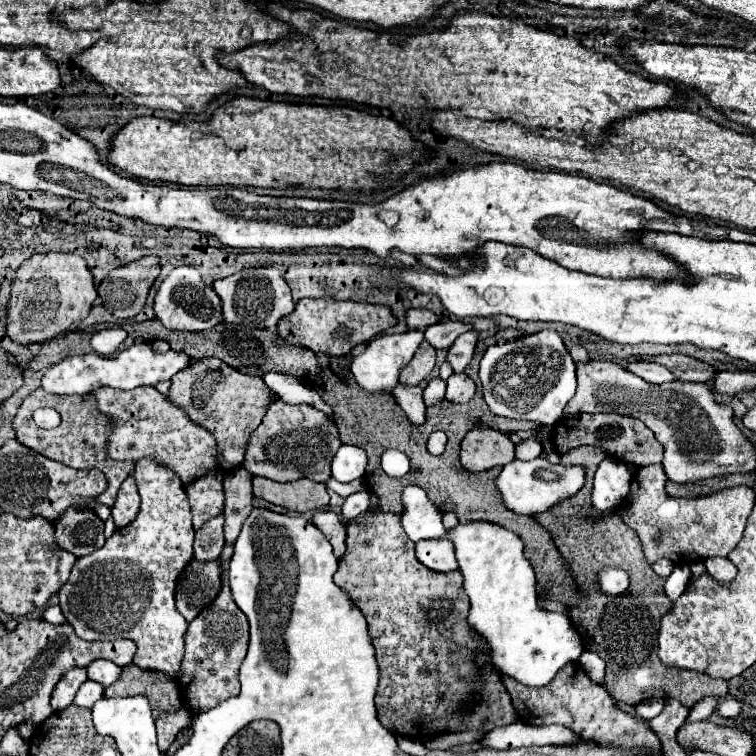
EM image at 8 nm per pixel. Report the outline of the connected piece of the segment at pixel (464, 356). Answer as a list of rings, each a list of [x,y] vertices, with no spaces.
[[[465,332],[455,340],[455,344],[447,350],[447,362],[451,364],[455,374],[461,374],[465,366],[471,362],[477,344],[477,332]]]

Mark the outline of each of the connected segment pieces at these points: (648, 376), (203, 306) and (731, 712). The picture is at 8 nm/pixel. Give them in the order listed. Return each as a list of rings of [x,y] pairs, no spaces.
[[[629,362],[627,370],[651,384],[663,384],[663,382],[675,380],[675,376],[667,368],[659,364],[651,364],[651,362]]]
[[[191,266],[175,268],[159,286],[155,296],[155,316],[169,330],[189,330],[201,332],[219,324],[221,318],[221,300],[211,286],[205,286],[201,274]]]
[[[725,698],[725,700],[719,702],[717,712],[719,712],[721,716],[739,716],[741,708],[743,708],[743,704],[741,704],[739,700],[735,700],[735,698]]]

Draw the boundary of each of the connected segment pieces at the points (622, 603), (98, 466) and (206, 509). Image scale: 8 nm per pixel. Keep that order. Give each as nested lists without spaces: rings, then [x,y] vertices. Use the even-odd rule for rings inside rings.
[[[583,446],[567,452],[561,463],[563,465],[577,464],[585,468],[585,484],[575,496],[561,500],[553,508],[547,510],[545,516],[535,516],[535,520],[551,532],[555,546],[559,548],[561,556],[571,566],[571,572],[579,586],[587,592],[587,600],[581,606],[571,608],[571,622],[579,630],[583,644],[587,650],[595,650],[605,662],[605,682],[603,686],[615,700],[627,702],[631,706],[647,700],[647,698],[675,698],[685,708],[699,702],[705,696],[725,696],[727,682],[709,678],[707,674],[671,668],[665,666],[657,656],[657,630],[659,618],[671,610],[671,600],[667,598],[663,584],[665,580],[659,578],[651,566],[643,560],[643,550],[639,544],[637,534],[617,516],[615,510],[599,512],[591,504],[591,492],[594,474],[599,462],[605,458],[601,448]],[[605,566],[619,566],[629,574],[629,590],[619,596],[601,594],[595,586],[595,576]]]
[[[35,390],[23,400],[23,404],[13,420],[13,428],[17,432],[19,442],[23,442],[27,448],[39,452],[41,456],[45,456],[49,460],[57,460],[61,464],[75,468],[75,470],[101,470],[109,480],[109,488],[107,488],[107,492],[99,494],[95,500],[103,506],[109,506],[109,508],[115,502],[115,496],[117,496],[121,482],[135,468],[135,464],[131,464],[131,462],[107,460],[105,442],[107,442],[109,424],[107,424],[107,420],[103,420],[103,416],[99,416],[99,410],[95,408],[95,398],[91,394],[87,394],[87,396],[51,396],[43,390]],[[43,406],[51,406],[61,414],[61,424],[57,428],[41,430],[33,422],[33,412],[37,408],[43,408]]]
[[[213,470],[185,488],[195,530],[199,530],[211,518],[223,514],[223,506],[225,506],[223,476],[225,476],[223,470]]]

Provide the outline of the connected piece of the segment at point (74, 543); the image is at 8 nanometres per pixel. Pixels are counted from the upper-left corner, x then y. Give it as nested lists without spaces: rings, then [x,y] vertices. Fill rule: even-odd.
[[[67,508],[55,524],[55,538],[63,550],[81,558],[104,545],[104,522],[89,508]]]

